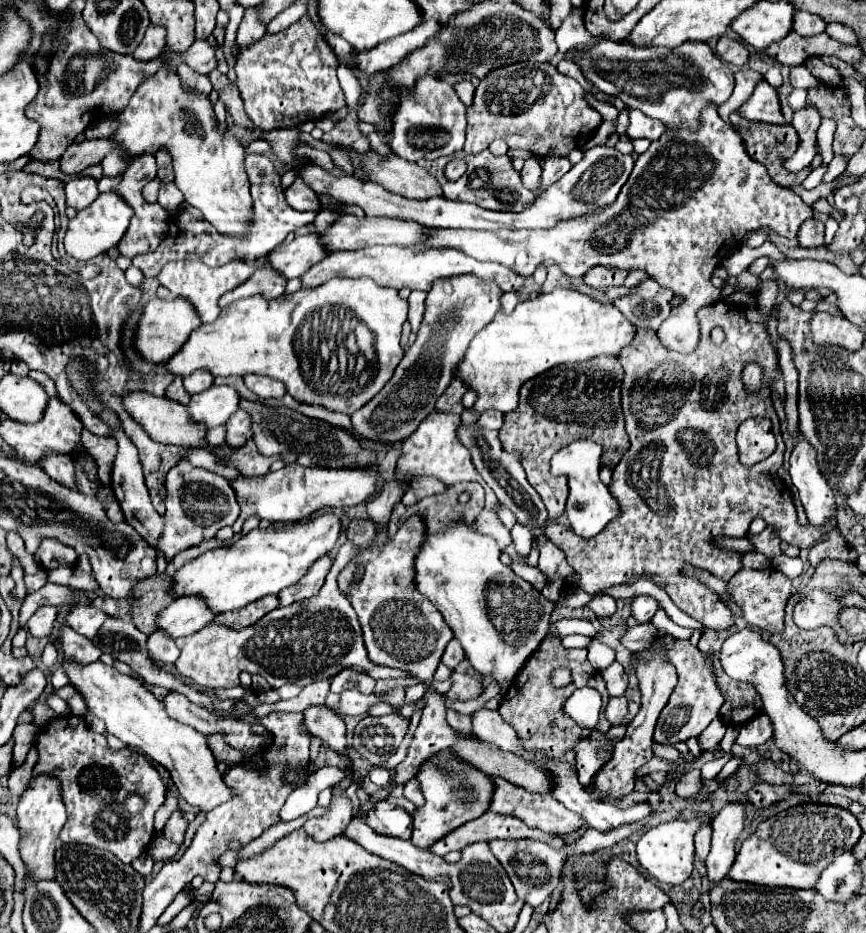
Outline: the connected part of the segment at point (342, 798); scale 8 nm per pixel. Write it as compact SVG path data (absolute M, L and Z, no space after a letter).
M338 792L338 794L332 794L328 812L320 818L306 820L304 830L316 842L326 842L326 840L332 840L332 838L344 834L348 820L352 820L352 802L344 792Z

